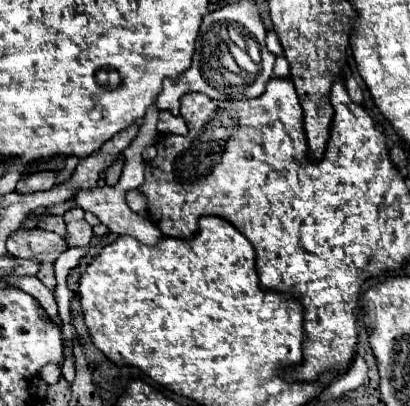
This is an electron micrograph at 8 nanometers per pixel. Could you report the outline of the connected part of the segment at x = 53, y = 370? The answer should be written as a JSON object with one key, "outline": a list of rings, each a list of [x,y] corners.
{"outline":[[[46,365],[42,371],[40,371],[40,379],[46,383],[46,385],[54,385],[58,383],[62,371],[60,371],[60,365]]]}

